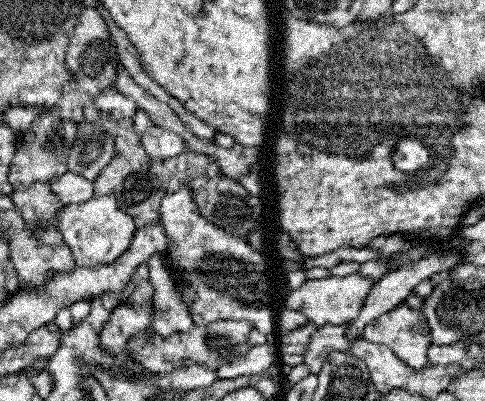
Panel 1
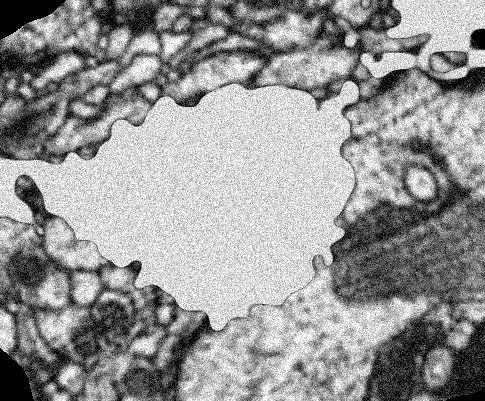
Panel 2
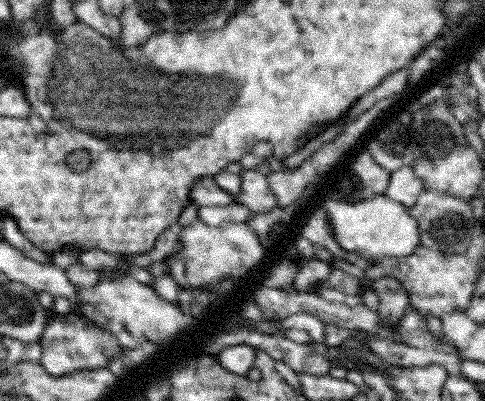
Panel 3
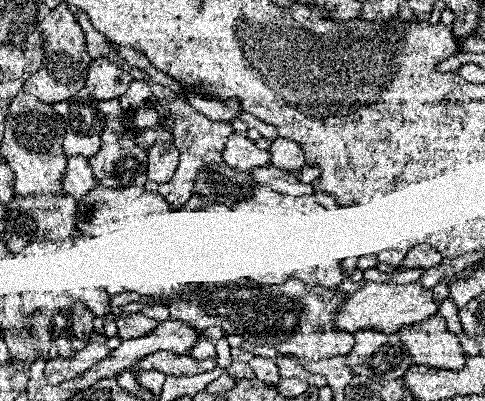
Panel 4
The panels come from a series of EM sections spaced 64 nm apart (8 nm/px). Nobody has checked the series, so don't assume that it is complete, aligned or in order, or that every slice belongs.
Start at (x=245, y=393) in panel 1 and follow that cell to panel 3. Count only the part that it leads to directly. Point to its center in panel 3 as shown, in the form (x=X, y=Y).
(x=239, y=359)

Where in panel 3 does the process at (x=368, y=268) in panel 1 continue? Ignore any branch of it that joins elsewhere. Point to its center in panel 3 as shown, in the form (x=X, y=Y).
(x=80, y=275)

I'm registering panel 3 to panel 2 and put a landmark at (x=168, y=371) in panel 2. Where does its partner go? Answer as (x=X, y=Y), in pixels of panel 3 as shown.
(x=388, y=89)

